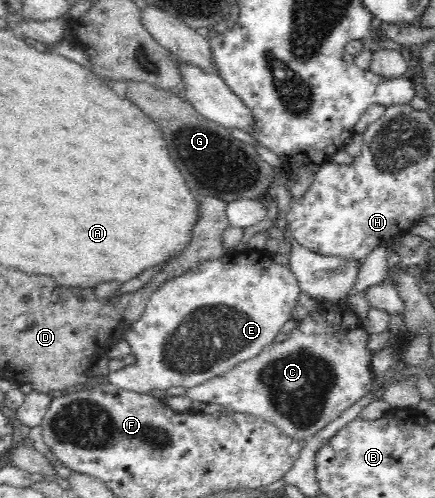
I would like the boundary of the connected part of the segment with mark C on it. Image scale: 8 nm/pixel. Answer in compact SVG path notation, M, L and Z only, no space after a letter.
M315 299L317 305L308 310L304 314L304 318L299 321L293 321L292 325L288 327L287 334L288 338L277 344L268 345L263 349L261 353L258 353L256 357L253 359L247 360L246 362L238 363L237 367L230 369L227 373L217 375L216 377L212 377L208 379L205 383L198 385L197 387L190 388L186 396L190 397L190 400L203 402L208 404L217 404L224 409L228 409L236 412L244 412L247 414L252 414L253 416L265 419L270 423L273 423L275 426L278 426L284 435L288 437L294 438L302 443L306 441L309 437L316 435L321 429L324 429L330 422L337 420L346 409L352 407L355 403L358 403L363 397L366 397L370 392L370 389L373 384L372 380L372 369L371 362L372 356L370 348L370 339L372 339L372 335L368 334L366 328L364 328L364 323L362 318L358 317L355 314L355 311L349 307L346 301L344 303L337 303L337 301L319 301L319 299Z

